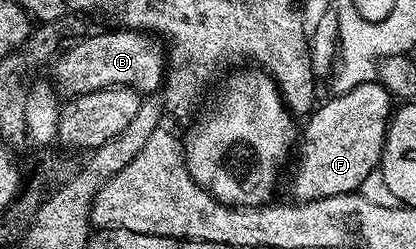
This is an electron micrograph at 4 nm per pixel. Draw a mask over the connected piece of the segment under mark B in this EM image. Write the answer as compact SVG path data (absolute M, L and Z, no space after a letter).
M112 31L116 32L100 32L97 36L88 34L77 39L51 61L51 83L65 97L85 96L107 88L132 88L141 94L152 94L163 85L166 75L165 45L147 32Z

